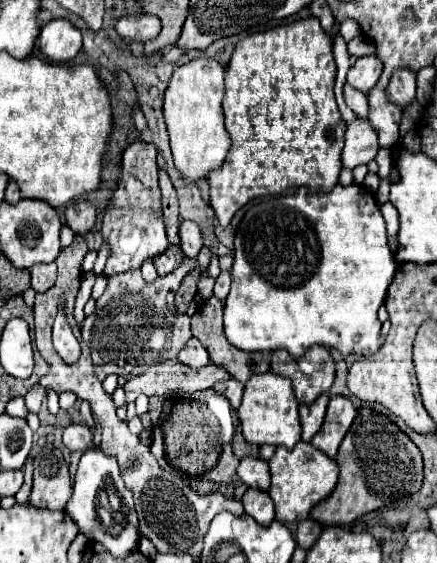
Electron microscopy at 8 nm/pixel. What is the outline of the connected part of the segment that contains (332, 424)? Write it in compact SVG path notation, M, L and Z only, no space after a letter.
M331 397L327 405L327 415L321 431L311 439L311 445L323 451L329 459L335 459L337 449L349 431L353 419L357 415L357 409L347 397Z

